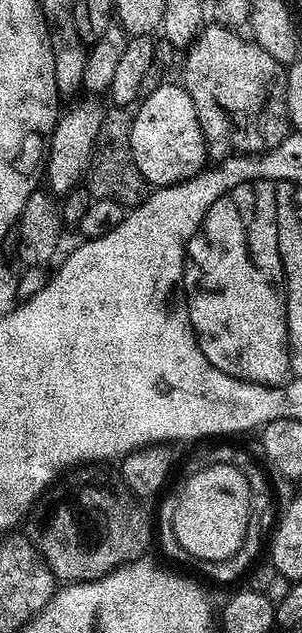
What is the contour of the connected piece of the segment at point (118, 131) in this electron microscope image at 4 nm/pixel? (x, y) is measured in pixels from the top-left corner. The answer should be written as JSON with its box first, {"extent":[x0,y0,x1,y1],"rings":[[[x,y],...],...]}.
{"extent":[86,105,150,209],"rings":[[[112,105],[105,110],[102,129],[98,129],[86,176],[86,186],[92,199],[114,201],[125,209],[137,207],[142,201],[146,201],[150,194],[150,184],[142,177],[130,149],[131,128],[132,120],[125,108]]]}

